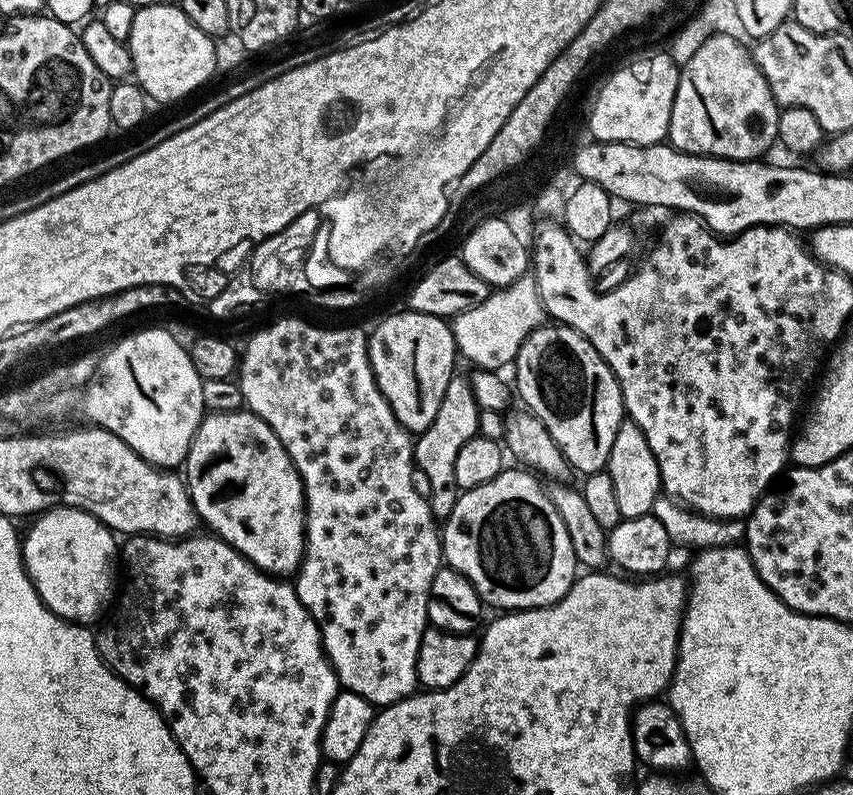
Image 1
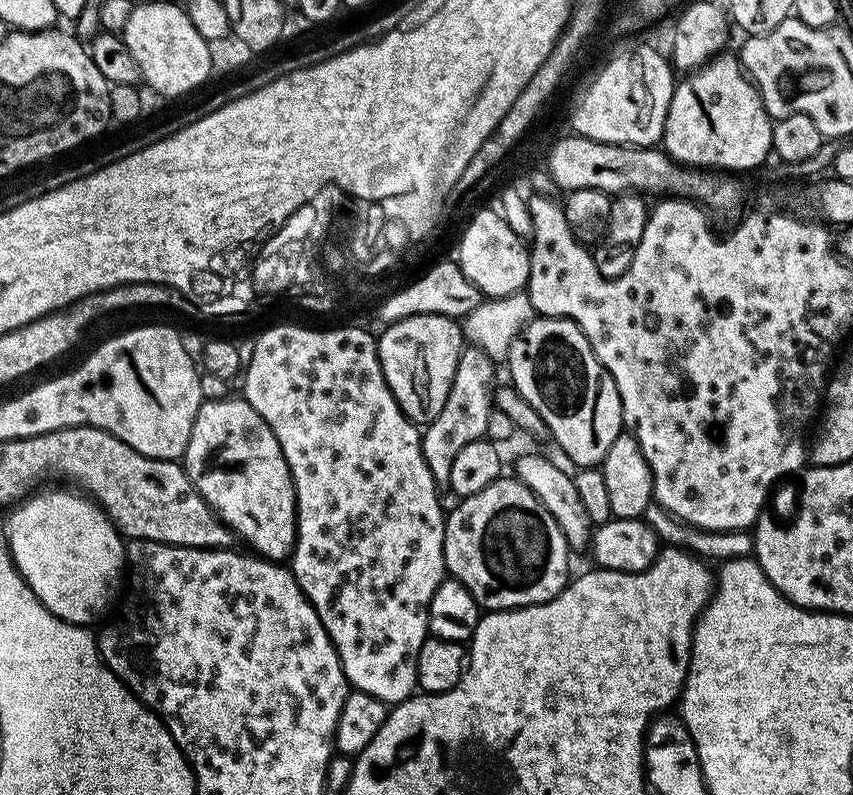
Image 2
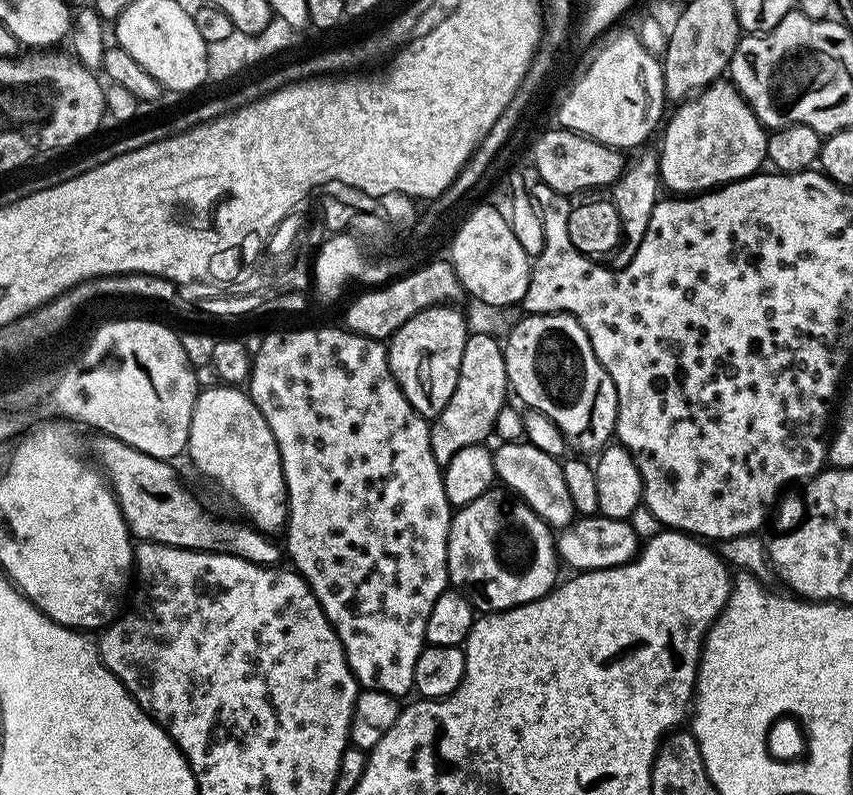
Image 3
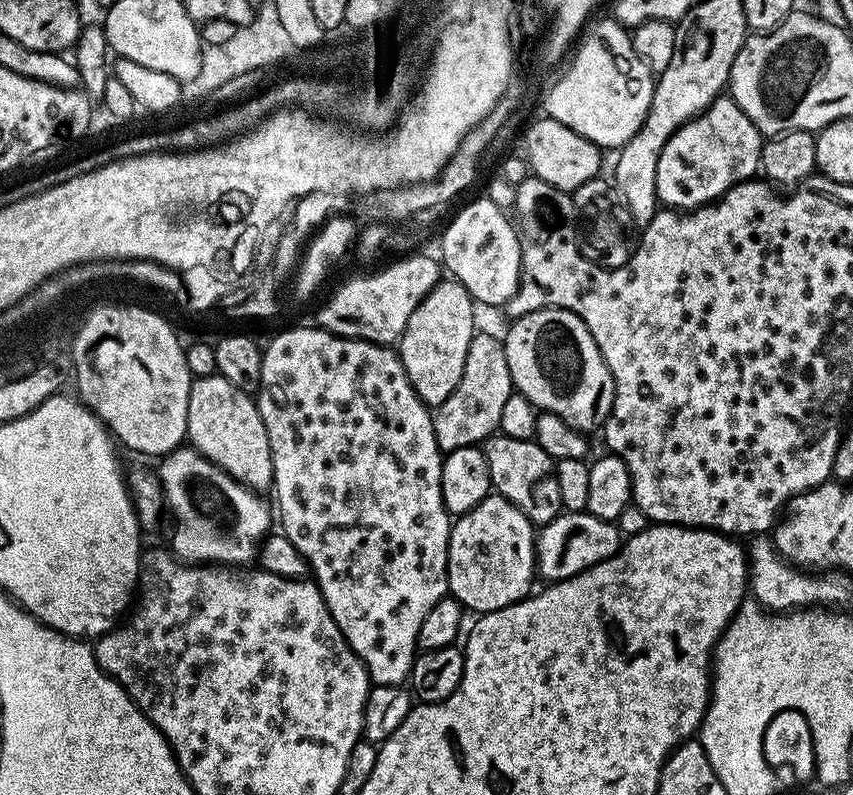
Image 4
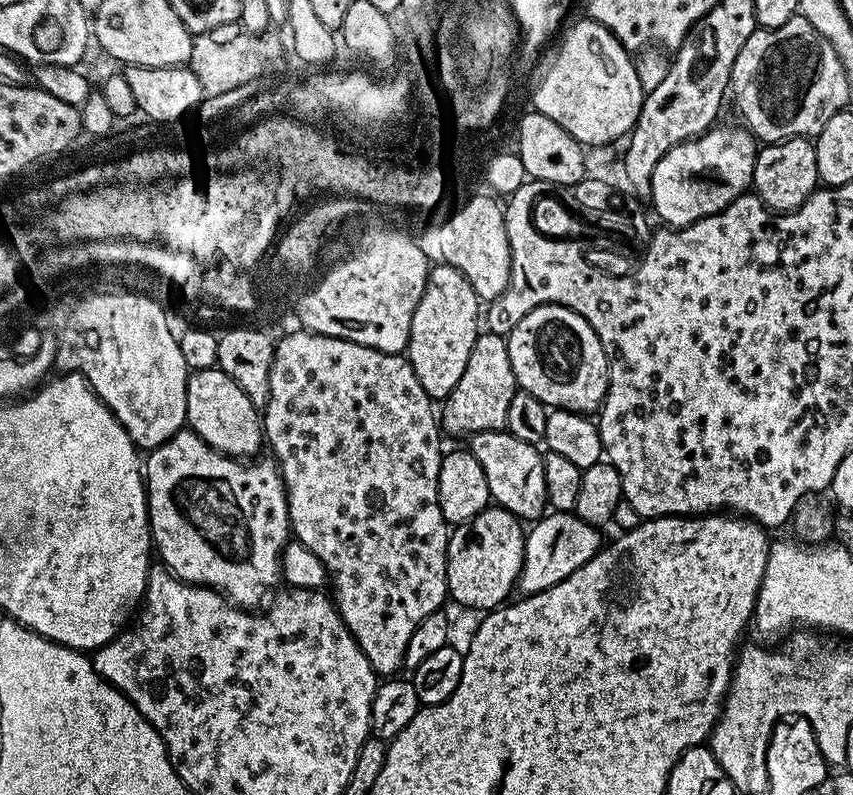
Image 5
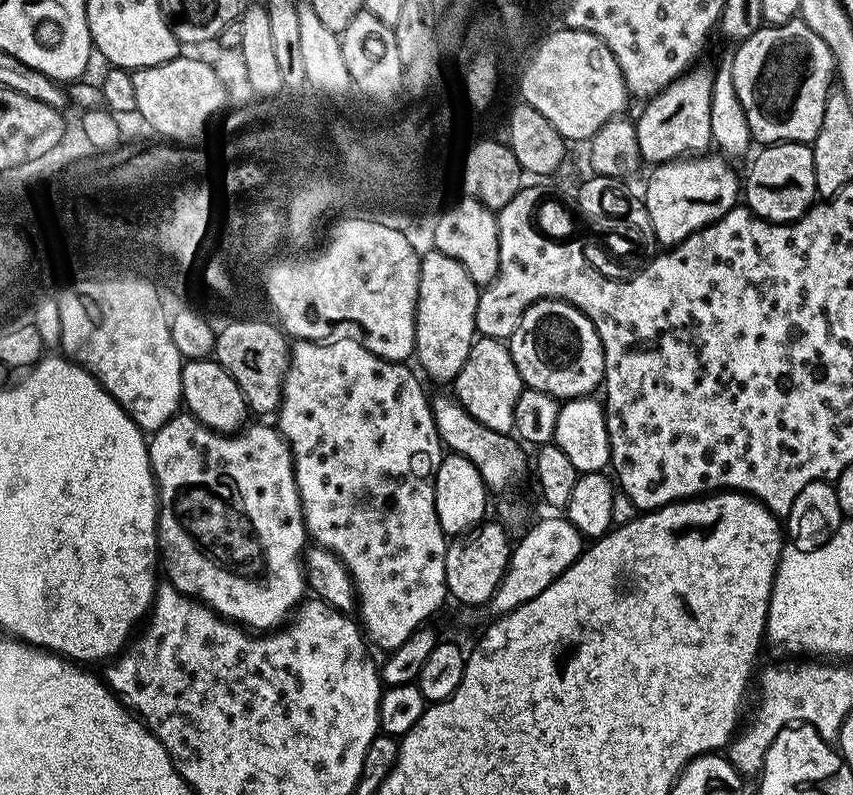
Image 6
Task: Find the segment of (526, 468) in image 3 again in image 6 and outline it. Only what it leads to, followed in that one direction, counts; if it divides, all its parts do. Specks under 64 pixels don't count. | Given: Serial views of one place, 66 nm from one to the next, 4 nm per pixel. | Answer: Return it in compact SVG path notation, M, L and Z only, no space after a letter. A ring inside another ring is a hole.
M433 395L430 403L432 406L432 417L440 435L441 445L449 453L462 458L470 458L470 462L474 462L474 466L478 466L478 474L482 474L484 484L489 490L496 494L503 493L507 489L504 488L507 484L516 484L523 478L523 450L525 451L525 449L522 447L519 439L498 430L490 430L486 426L482 426L451 395Z

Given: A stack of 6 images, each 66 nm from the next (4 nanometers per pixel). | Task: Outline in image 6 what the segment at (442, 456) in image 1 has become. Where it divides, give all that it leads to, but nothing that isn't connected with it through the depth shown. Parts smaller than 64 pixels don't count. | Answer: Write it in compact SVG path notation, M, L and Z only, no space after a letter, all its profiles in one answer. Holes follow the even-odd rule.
M489 336L473 340L470 354L466 354L466 362L456 375L454 387L454 399L482 426L505 434L513 431L514 406L525 386L505 341L492 340Z

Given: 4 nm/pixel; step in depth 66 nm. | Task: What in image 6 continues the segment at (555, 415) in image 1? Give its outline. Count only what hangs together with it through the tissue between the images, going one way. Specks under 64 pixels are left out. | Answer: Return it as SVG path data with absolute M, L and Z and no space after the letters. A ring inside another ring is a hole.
M539 300L537 304L531 304L522 314L507 346L514 358L514 366L518 366L518 374L525 388L542 390L563 402L576 400L579 396L592 396L595 388L597 391L601 387L604 379L604 351L598 334L590 318L586 318L586 314L582 314L565 300Z

